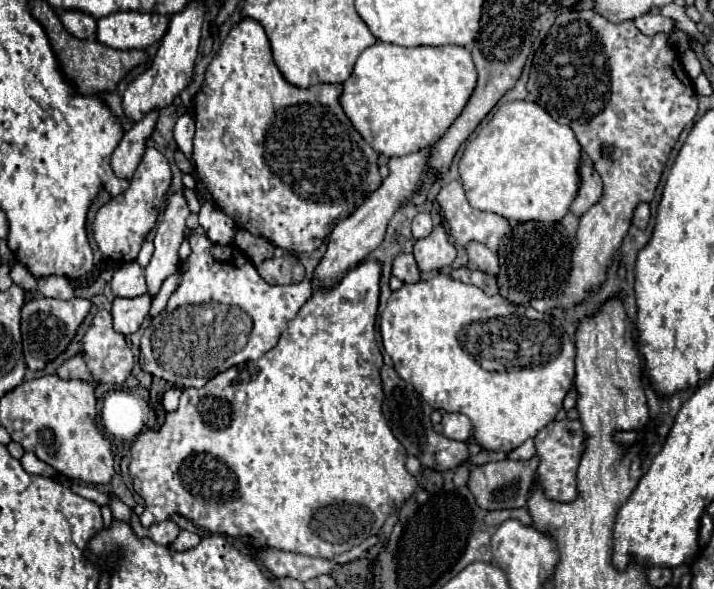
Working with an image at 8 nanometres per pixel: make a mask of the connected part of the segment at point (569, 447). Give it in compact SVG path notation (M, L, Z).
M552 421L544 431L536 435L536 453L540 455L538 477L544 493L554 501L572 501L576 499L576 467L580 463L580 455L584 451L584 433L580 421Z

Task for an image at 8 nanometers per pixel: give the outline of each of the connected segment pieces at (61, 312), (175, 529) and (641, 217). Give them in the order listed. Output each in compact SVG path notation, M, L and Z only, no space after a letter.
M38 295L38 299L28 301L22 307L22 339L24 339L24 357L30 371L44 371L44 367L54 361L58 355L62 355L70 341L74 339L78 327L90 313L92 303L80 297L74 297L70 301L60 299L48 299Z
M166 519L166 521L160 521L160 523L150 525L148 533L150 533L148 537L150 537L156 545L168 545L168 543L172 543L172 541L178 537L180 527L178 527L174 521Z
M640 203L638 207L636 207L636 211L634 211L634 225L636 227L640 227L640 229L644 229L646 225L648 225L648 219L650 219L650 207L648 207L648 203Z

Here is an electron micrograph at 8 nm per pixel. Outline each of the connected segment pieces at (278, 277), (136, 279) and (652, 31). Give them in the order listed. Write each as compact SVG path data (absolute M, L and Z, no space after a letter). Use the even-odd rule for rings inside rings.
M282 255L282 257L264 261L258 267L258 275L268 285L290 285L290 283L298 283L300 279L304 279L304 267L300 265L296 257Z
M130 261L130 263L124 263L112 277L112 283L110 283L112 291L116 297L140 297L144 295L148 289L146 289L146 279L144 279L144 269L136 263L136 261Z
M646 13L638 19L634 19L634 23L644 35L650 35L650 37L660 33L660 31L672 33L672 29L674 29L674 23L668 17L662 17L660 13Z

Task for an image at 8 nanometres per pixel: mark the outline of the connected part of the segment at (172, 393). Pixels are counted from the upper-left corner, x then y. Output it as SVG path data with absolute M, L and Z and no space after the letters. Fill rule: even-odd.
M170 389L164 393L164 399L162 399L162 405L168 413L176 411L178 409L178 399L180 399L180 389Z

